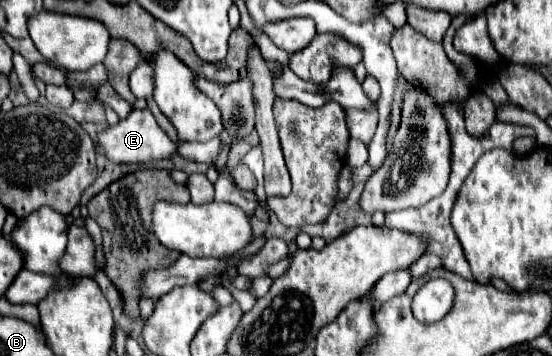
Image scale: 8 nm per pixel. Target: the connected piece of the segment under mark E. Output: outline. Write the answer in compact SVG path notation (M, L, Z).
M133 108L127 118L119 120L117 126L107 128L99 134L99 142L113 162L151 162L159 158L169 158L177 152L177 144L167 136L167 132L157 124L153 112L149 108Z

